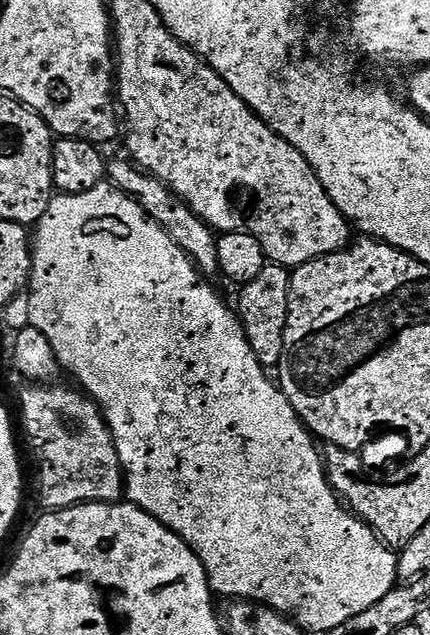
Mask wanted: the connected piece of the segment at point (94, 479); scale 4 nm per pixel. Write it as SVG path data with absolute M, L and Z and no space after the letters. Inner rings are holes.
M37 383L31 389L27 390L21 397L21 421L25 424L25 433L29 436L29 441L33 444L33 449L37 452L37 457L41 460L41 501L49 511L59 509L69 509L72 505L92 505L94 501L103 501L106 503L117 503L122 500L125 492L125 474L121 471L119 463L119 451L113 442L113 436L109 430L109 425L105 421L105 414L101 412L96 401L92 397L86 395L80 388L68 389L65 385L57 385L58 383ZM101 463L108 465L107 469L103 469Z

